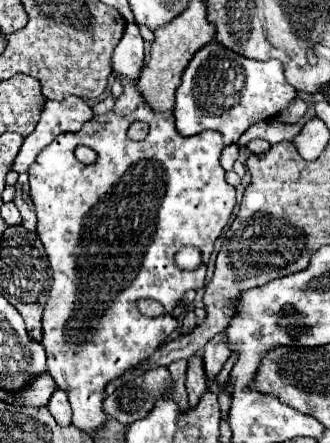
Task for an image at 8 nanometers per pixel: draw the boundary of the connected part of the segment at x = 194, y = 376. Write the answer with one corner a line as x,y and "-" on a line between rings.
196,353
192,359
188,359
186,391
188,391
190,407
196,407
200,403
202,393
208,391
208,387
206,387
206,373
204,373
204,365
202,365
202,355
200,353

